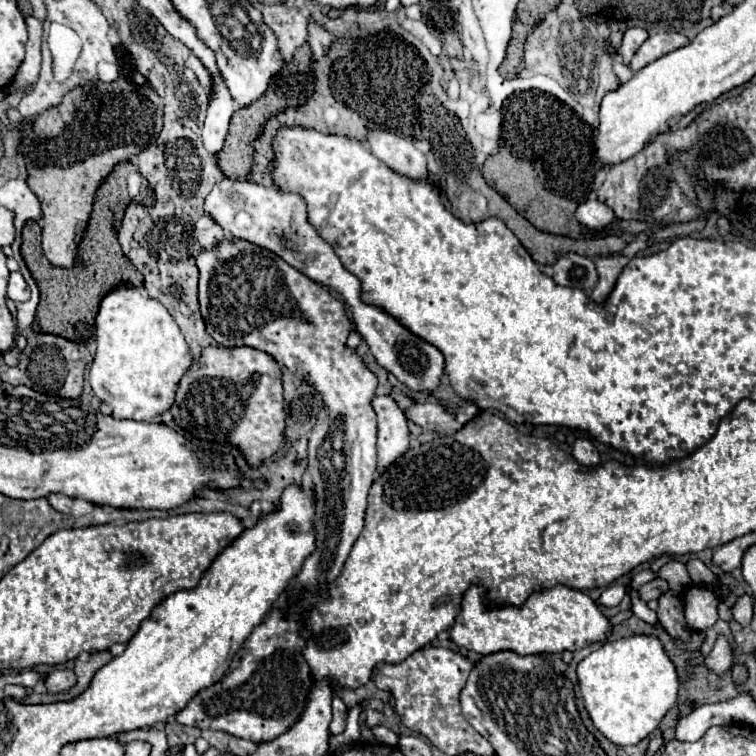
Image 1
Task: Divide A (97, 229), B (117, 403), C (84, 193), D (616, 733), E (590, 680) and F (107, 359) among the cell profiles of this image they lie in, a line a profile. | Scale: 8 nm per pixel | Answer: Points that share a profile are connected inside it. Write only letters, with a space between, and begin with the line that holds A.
A
B F
C
D E

